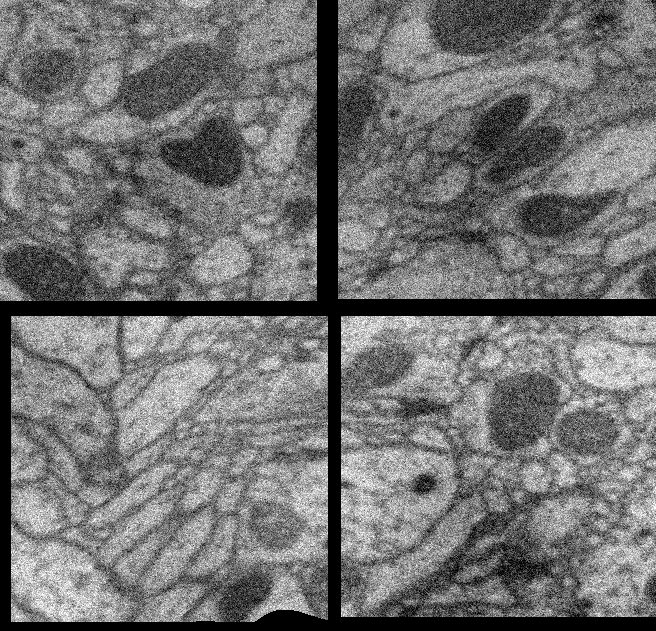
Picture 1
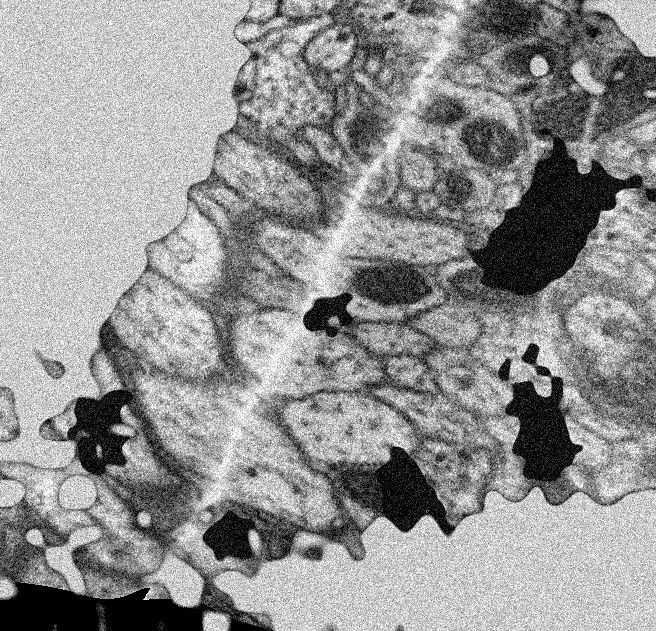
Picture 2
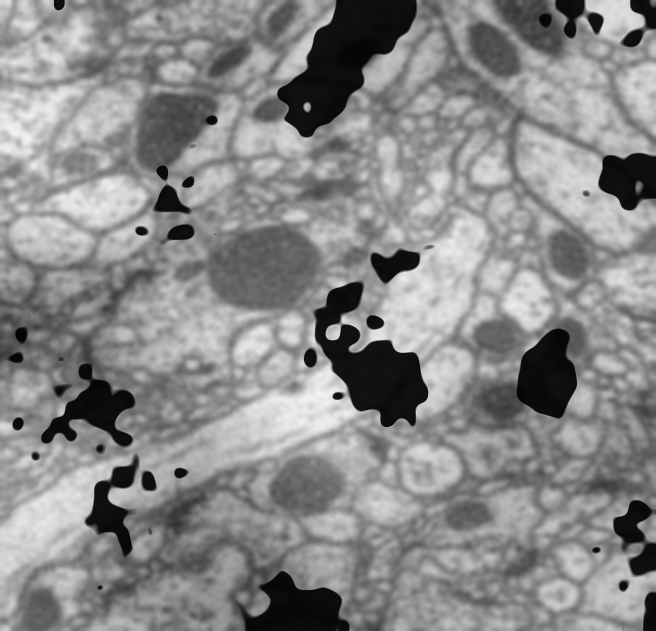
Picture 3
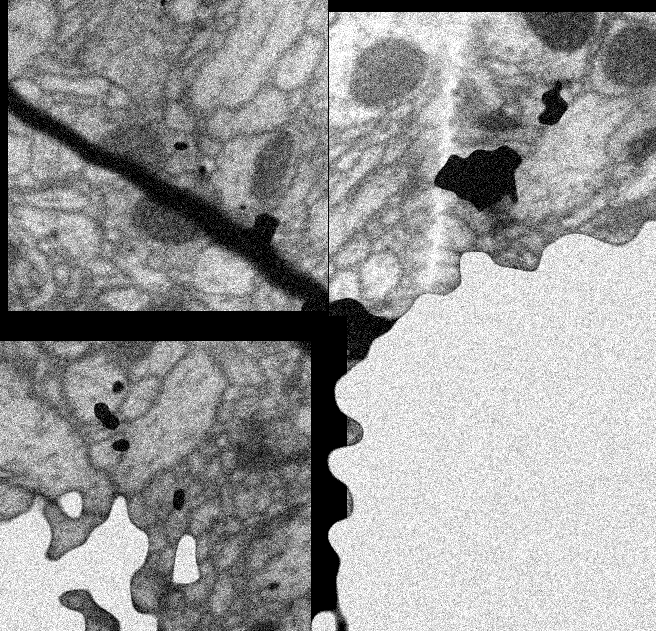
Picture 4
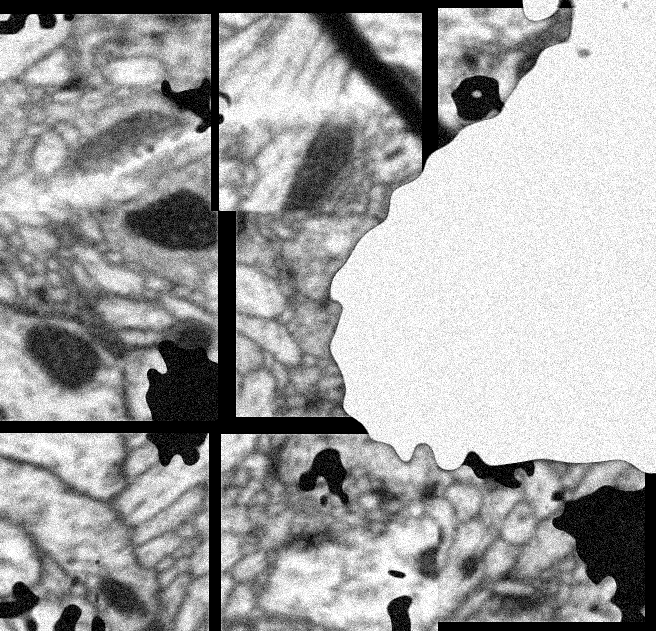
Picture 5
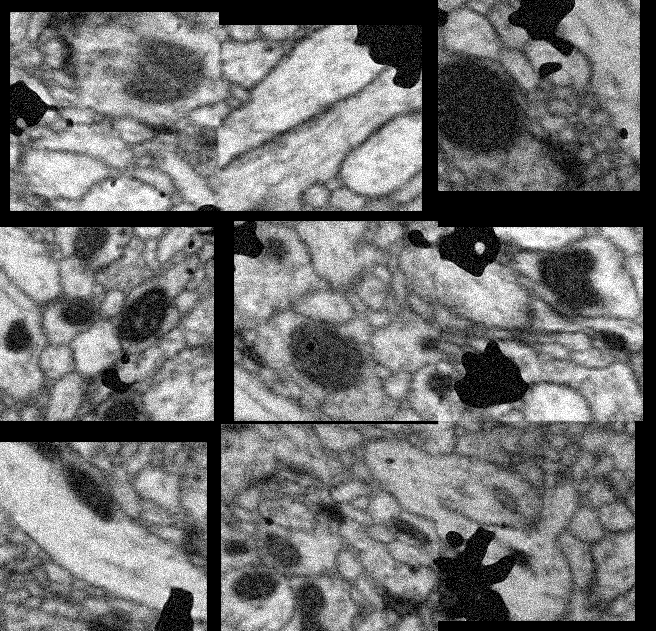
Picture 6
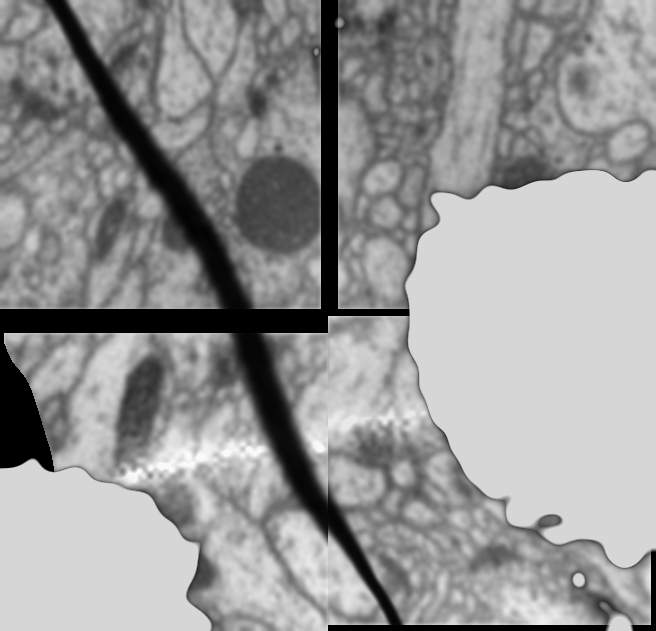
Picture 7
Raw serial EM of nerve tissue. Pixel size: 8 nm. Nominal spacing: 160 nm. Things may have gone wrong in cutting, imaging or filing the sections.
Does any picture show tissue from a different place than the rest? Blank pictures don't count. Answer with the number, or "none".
2

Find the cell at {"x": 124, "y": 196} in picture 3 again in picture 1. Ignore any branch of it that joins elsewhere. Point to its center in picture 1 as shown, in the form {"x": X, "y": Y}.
{"x": 604, "y": 365}

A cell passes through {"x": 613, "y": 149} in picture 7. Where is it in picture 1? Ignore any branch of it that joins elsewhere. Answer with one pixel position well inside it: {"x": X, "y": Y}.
{"x": 366, "y": 38}

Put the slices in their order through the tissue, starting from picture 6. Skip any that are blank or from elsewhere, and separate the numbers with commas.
6, 3, 7, 4, 5, 1

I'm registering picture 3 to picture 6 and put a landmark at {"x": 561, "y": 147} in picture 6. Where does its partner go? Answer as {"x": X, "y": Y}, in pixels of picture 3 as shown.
{"x": 349, "y": 264}

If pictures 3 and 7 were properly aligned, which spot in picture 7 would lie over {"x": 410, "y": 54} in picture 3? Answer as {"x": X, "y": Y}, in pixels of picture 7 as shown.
{"x": 178, "y": 410}

